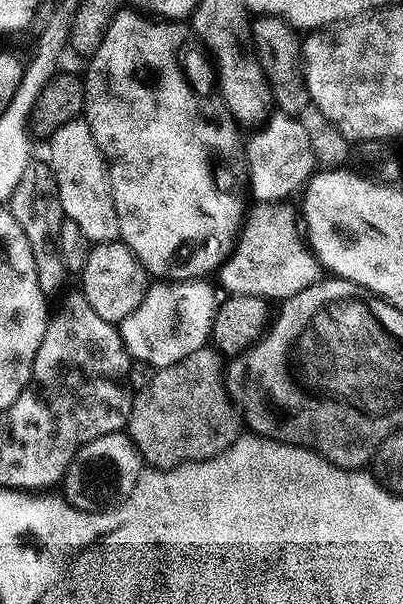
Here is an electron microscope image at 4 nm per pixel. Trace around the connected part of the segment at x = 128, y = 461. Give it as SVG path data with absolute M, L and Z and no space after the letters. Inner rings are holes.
M128 432L99 435L99 439L91 439L91 443L79 447L71 459L63 478L63 496L72 509L83 513L103 513L126 501L142 471L141 453L133 446Z

